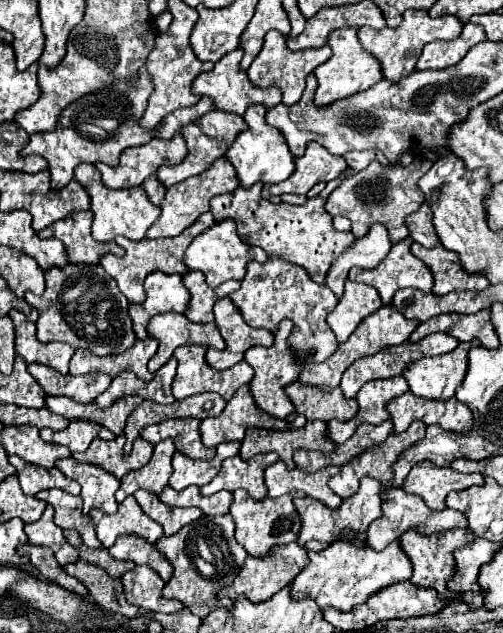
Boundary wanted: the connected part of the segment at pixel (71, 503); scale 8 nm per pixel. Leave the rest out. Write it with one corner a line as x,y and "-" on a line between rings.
62,489
40,491
36,497
54,507
54,521
60,529
76,529
80,533
84,545
94,547
94,549
104,547
96,537
96,531
94,531
94,525
92,525
90,517
82,515
80,497
74,497
66,491
62,491

